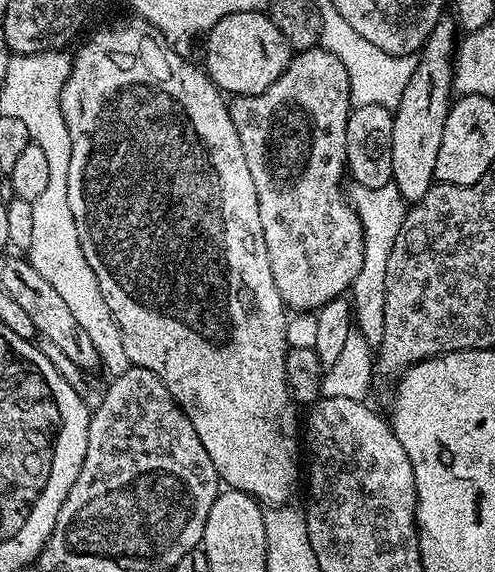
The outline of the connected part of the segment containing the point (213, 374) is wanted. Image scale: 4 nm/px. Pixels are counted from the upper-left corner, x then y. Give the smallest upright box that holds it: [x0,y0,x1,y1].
[60,16,302,508]

